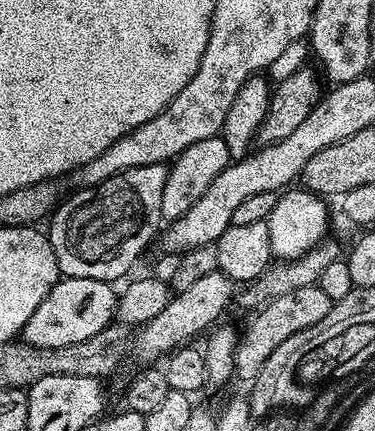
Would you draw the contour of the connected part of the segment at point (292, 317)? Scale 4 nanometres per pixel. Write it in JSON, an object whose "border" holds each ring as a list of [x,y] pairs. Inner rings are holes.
{"border":[[[319,284],[310,287],[298,287],[298,291],[290,291],[287,295],[278,295],[273,301],[259,306],[252,317],[252,322],[245,327],[244,333],[239,334],[236,350],[234,351],[235,376],[251,379],[262,371],[262,363],[270,359],[274,347],[279,347],[294,331],[306,331],[306,327],[314,327],[332,310],[333,302],[326,295],[326,291],[320,289]]]}

